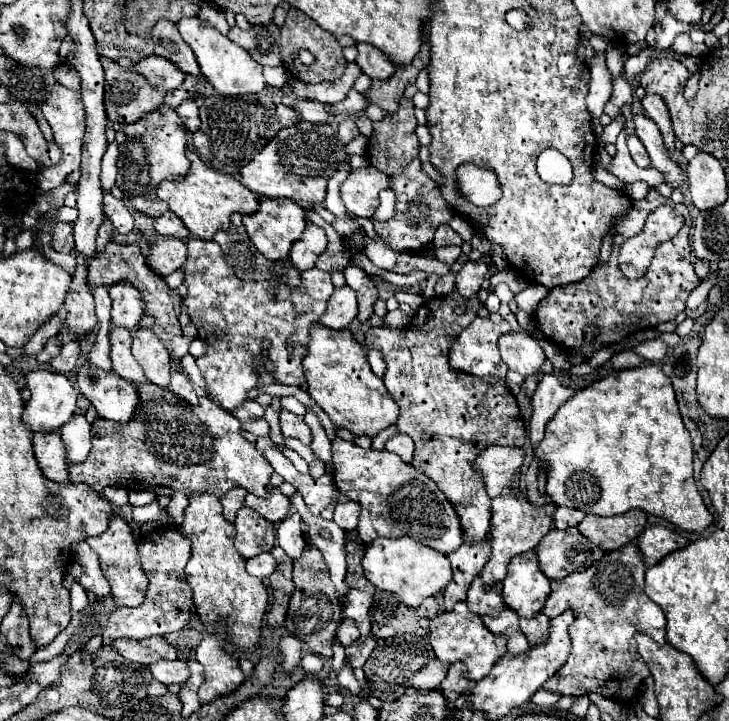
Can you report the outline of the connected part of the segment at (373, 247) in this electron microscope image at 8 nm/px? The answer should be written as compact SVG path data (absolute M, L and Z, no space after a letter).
M364 234L364 242L366 242L364 252L366 252L366 256L374 262L374 266L384 268L384 270L390 270L390 268L396 266L398 254L396 254L392 248L388 248L380 238L372 240L372 238L368 238L368 236Z

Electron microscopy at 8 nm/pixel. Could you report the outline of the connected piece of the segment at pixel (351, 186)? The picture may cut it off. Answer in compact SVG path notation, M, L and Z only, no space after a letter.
M374 166L352 170L340 188L346 210L358 218L372 218L380 200L378 192L388 188L388 178Z

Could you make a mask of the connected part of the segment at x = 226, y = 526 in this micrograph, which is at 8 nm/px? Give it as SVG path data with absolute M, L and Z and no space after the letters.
M196 494L184 512L182 532L192 540L192 556L186 564L186 580L194 592L194 606L202 624L220 622L226 628L226 640L238 650L252 652L260 644L262 618L268 606L268 590L262 580L252 578L242 558L234 548L234 524L222 518L218 498L210 494Z

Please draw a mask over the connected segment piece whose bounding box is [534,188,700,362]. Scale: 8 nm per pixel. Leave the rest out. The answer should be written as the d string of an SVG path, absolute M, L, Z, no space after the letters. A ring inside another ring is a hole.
M652 188L644 200L638 200L632 204L632 210L628 214L618 216L612 222L612 254L610 254L610 258L604 264L598 262L584 280L552 288L534 312L534 326L544 334L546 340L550 340L570 352L580 350L582 356L586 358L584 362L588 362L594 352L598 352L610 344L618 344L638 330L654 328L662 322L672 322L680 312L684 312L688 294L700 284L700 278L696 276L694 266L692 266L692 250L688 244L688 230L690 230L688 208L684 204L674 204L670 198L664 198L656 188ZM662 204L678 210L684 216L684 226L674 240L658 246L652 266L644 278L626 280L618 268L618 250L620 250L622 242L626 242L628 238L632 238L640 232L648 214ZM588 324L594 324L600 330L598 338L592 344L584 342L584 328Z

